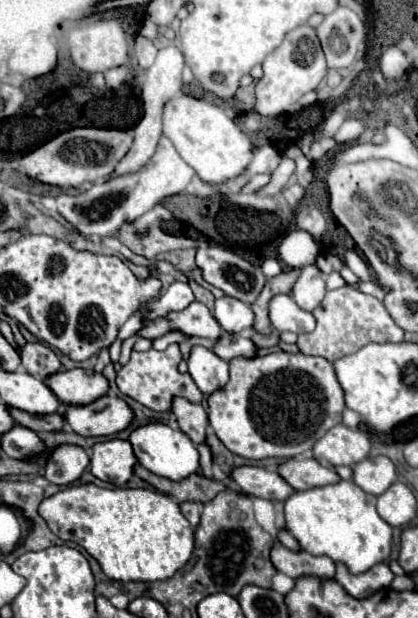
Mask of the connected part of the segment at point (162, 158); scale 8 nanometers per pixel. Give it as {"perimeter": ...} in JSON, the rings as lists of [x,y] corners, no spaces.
{"perimeter":[[[163,135],[159,139],[155,155],[145,163],[137,173],[129,177],[119,177],[107,183],[95,183],[81,195],[59,195],[57,197],[57,211],[71,223],[75,229],[85,237],[109,237],[113,235],[123,223],[137,219],[139,215],[147,213],[153,205],[157,205],[163,197],[181,193],[187,183],[193,179],[193,167],[189,167],[179,153],[175,151],[173,143]]]}

